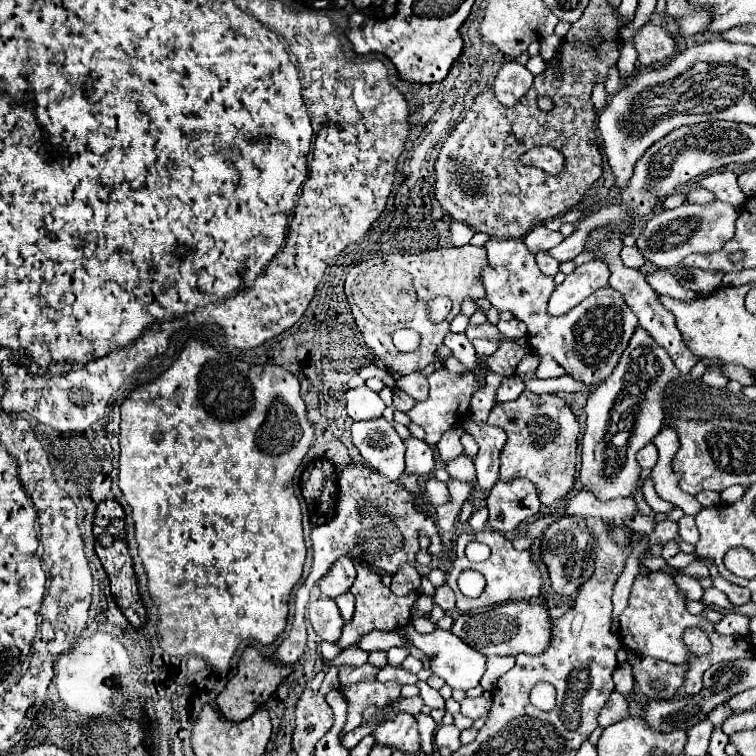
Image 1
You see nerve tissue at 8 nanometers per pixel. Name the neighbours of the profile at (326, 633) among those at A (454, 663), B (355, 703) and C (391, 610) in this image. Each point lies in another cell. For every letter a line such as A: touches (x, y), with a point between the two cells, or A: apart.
A: apart
B: apart
C: touches (341, 632)

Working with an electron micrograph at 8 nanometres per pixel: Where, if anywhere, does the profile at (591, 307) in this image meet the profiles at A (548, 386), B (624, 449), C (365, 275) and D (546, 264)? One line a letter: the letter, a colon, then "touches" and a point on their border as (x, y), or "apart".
A: touches (578, 380)
B: touches (619, 358)
C: touches (481, 271)
D: touches (540, 268)

